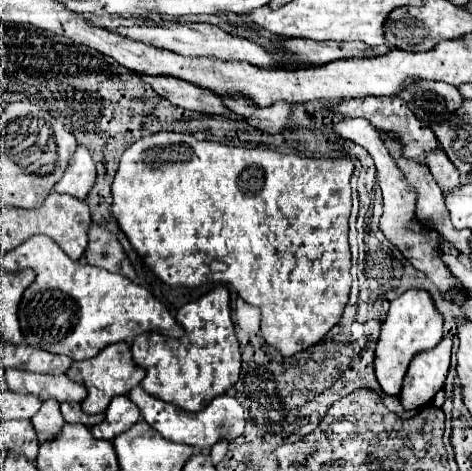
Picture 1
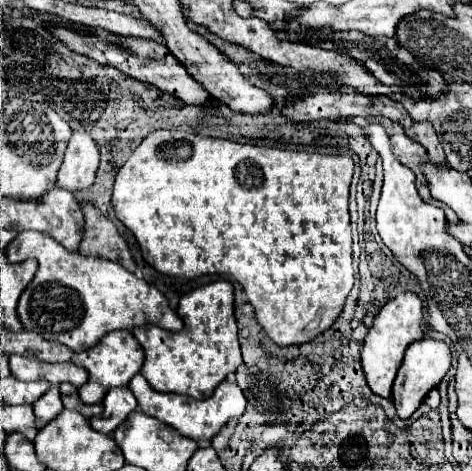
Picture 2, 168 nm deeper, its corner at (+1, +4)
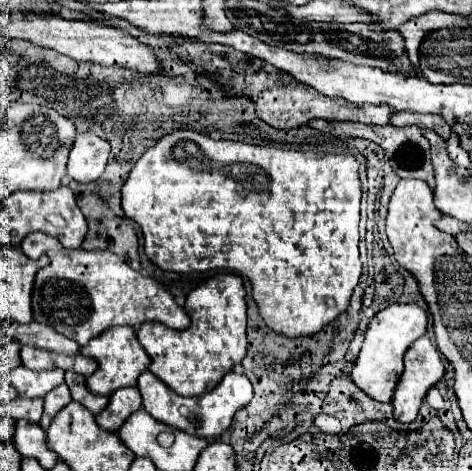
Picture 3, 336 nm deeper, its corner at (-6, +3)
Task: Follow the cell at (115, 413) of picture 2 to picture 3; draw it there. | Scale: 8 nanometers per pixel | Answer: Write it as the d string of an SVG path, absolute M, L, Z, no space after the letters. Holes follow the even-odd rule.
M123 387L123 389L117 389L109 397L109 405L99 415L95 415L95 421L105 431L117 431L125 423L125 419L139 409L141 409L139 389L137 387Z

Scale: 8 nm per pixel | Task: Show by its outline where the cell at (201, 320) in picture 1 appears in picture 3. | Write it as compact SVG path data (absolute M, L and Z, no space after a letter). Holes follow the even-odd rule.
M219 273L219 275L211 277L207 283L199 285L197 289L193 289L187 295L185 311L191 317L191 327L189 329L175 331L175 329L169 329L167 325L147 321L139 327L137 339L151 357L149 371L153 375L157 375L175 393L185 395L185 397L197 397L197 395L203 395L203 393L211 391L215 385L219 385L223 375L229 373L233 369L233 365L241 363L243 357L245 357L245 349L247 349L247 341L245 341L247 305L245 305L245 287L243 287L241 277L233 275L233 273Z

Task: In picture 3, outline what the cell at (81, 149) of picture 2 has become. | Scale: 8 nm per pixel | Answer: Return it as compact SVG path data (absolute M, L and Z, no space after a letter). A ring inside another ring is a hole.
M93 133L77 135L71 153L67 173L79 183L91 183L101 177L109 159L109 143Z

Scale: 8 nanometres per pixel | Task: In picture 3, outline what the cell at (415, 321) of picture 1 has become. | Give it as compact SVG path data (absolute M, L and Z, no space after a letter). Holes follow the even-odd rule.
M395 303L395 305L381 309L369 321L361 353L351 369L351 381L371 399L389 403L393 389L399 381L399 375L403 373L403 355L415 339L425 335L425 329L427 329L427 313L415 303L409 303L409 305Z

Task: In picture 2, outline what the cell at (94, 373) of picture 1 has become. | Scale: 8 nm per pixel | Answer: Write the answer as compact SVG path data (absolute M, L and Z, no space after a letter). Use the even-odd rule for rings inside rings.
M116 330L116 332L108 332L104 336L104 340L100 344L96 344L94 348L74 354L72 362L76 366L88 370L88 382L78 390L80 400L84 404L100 404L110 388L128 386L132 376L136 376L140 372L140 368L144 364L144 350L136 342L136 338L132 336L130 330Z

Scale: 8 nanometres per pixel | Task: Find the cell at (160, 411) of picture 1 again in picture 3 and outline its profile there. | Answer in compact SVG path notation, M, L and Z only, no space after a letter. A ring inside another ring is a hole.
M151 371L141 373L137 387L139 387L141 397L143 397L143 407L153 419L159 419L159 421L163 421L169 427L175 427L179 431L185 431L185 433L191 433L197 437L205 437L209 441L219 439L219 435L225 429L229 429L235 411L245 407L253 397L253 387L251 387L251 381L247 379L247 375L235 373L235 371L229 371L213 391L203 393L199 397L177 395L159 377L155 377Z

